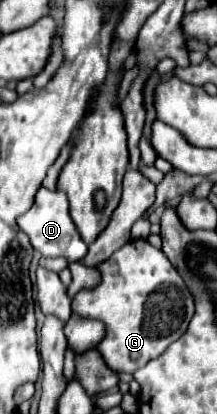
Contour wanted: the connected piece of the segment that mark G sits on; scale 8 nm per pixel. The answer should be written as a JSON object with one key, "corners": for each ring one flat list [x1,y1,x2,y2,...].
{"corners":[[146,239,128,241,120,251,98,263,96,269,100,271,100,283,76,293,72,299,72,313,82,319,102,321,106,335,96,345,96,351,102,353,112,371,134,373,184,335,194,315,192,295,164,251,152,247]]}

